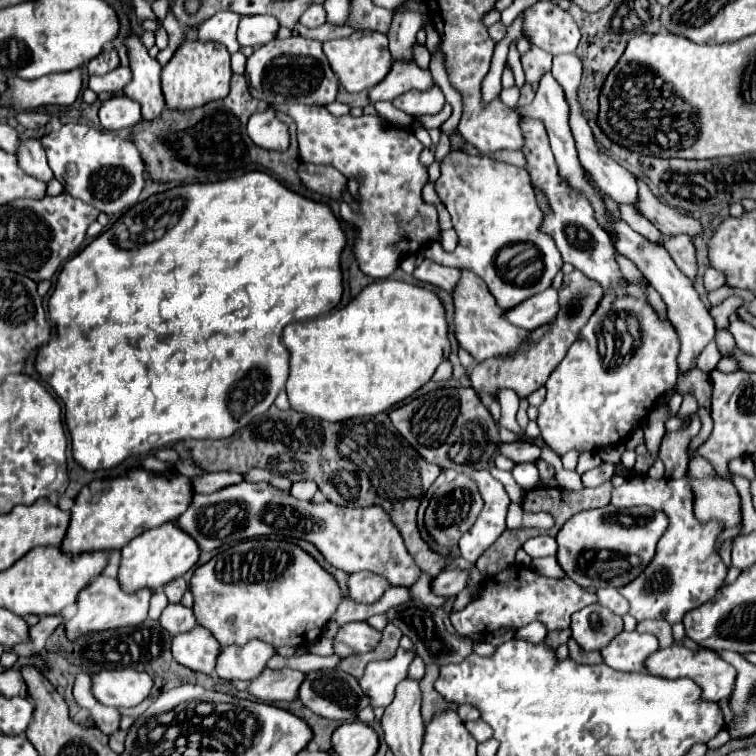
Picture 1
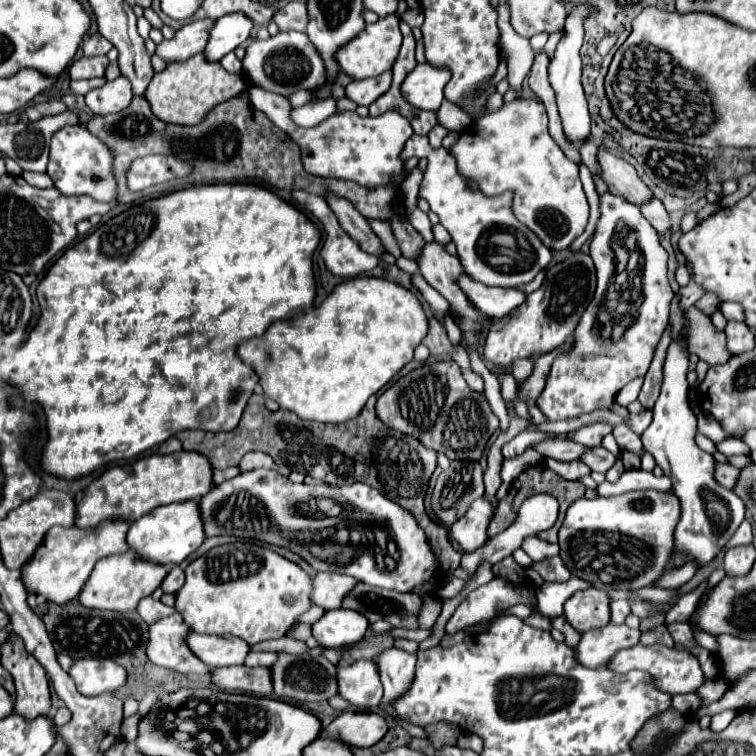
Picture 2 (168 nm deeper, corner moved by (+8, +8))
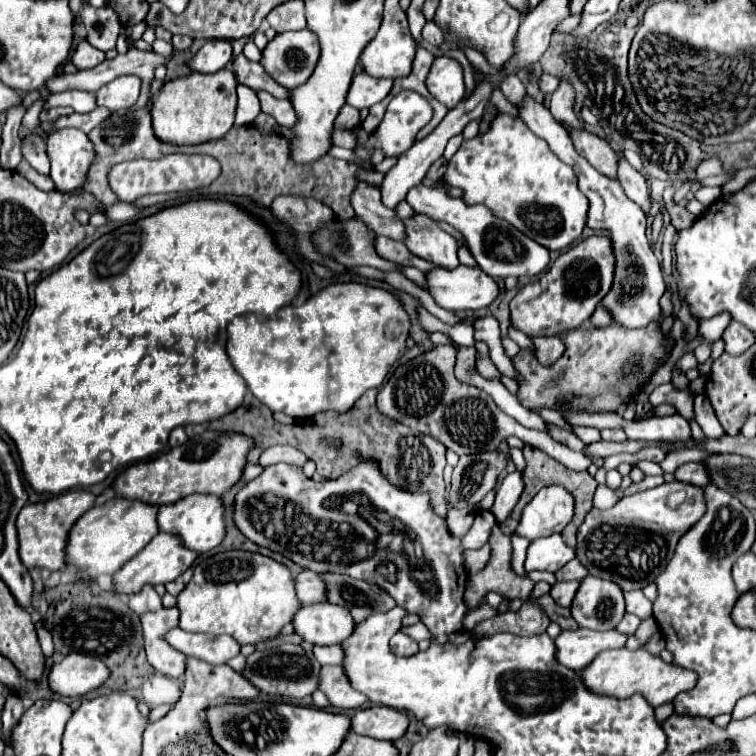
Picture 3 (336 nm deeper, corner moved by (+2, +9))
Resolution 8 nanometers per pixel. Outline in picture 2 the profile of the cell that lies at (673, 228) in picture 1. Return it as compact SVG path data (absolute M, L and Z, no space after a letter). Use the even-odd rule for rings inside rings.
M601 148L597 152L597 162L599 162L599 176L607 184L611 194L625 196L633 204L645 202L647 198L653 196L627 160Z

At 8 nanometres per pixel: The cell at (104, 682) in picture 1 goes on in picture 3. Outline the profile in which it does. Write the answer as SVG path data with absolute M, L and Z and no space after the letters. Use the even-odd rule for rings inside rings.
M69 653L69 657L63 657L63 661L51 667L49 685L59 695L85 697L93 689L107 683L109 677L109 667L101 659Z

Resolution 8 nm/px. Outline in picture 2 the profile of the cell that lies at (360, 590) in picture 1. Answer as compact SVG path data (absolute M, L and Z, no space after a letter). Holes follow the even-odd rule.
M317 572L313 578L313 592L311 592L311 602L315 606L321 606L325 610L339 608L343 594L355 586L355 578L345 576L345 574L331 574L331 572Z

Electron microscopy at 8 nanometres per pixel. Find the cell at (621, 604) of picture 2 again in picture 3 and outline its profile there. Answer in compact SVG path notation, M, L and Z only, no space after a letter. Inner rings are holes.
M625 613L625 617L623 617L621 623L617 625L617 631L627 633L627 635L633 635L635 629L637 629L637 625L639 625L639 619L633 617L633 613Z

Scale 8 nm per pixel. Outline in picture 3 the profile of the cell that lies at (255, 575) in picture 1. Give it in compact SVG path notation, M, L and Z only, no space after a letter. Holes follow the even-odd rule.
M231 549L215 553L193 569L193 579L177 595L179 627L189 633L231 635L241 645L263 643L281 633L291 623L293 613L301 609L293 585L293 573L287 565L261 553Z

